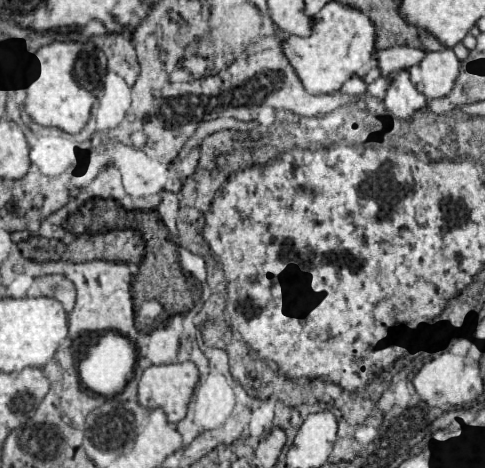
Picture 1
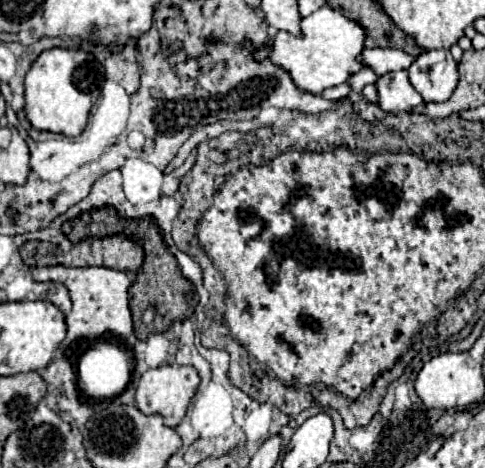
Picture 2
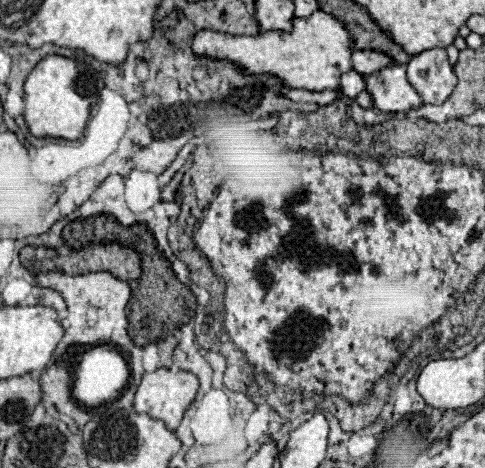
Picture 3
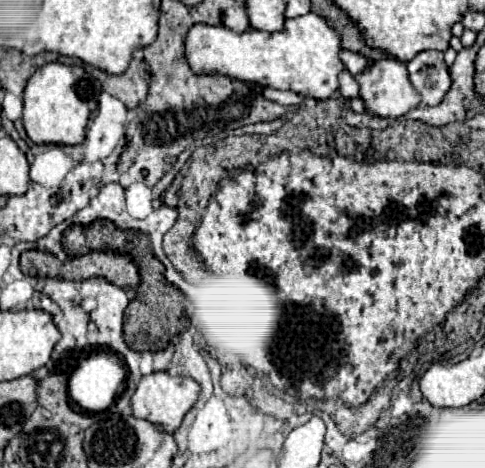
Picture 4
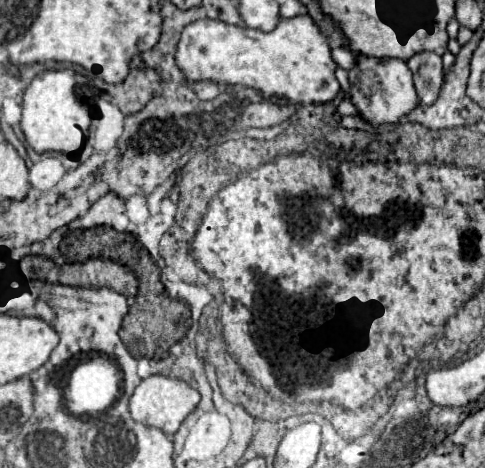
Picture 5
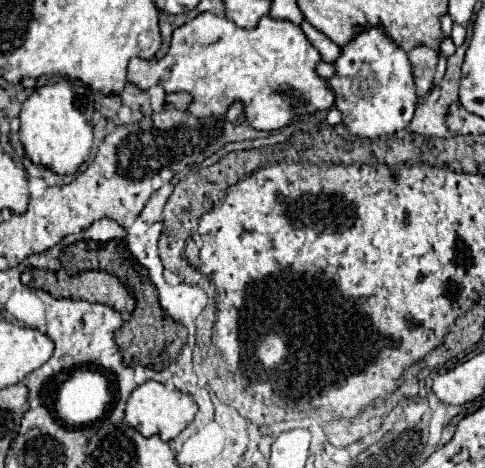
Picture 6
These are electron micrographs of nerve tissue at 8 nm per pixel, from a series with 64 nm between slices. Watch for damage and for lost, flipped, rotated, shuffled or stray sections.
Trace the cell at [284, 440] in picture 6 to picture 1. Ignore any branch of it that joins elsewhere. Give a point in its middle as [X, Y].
[316, 437]

